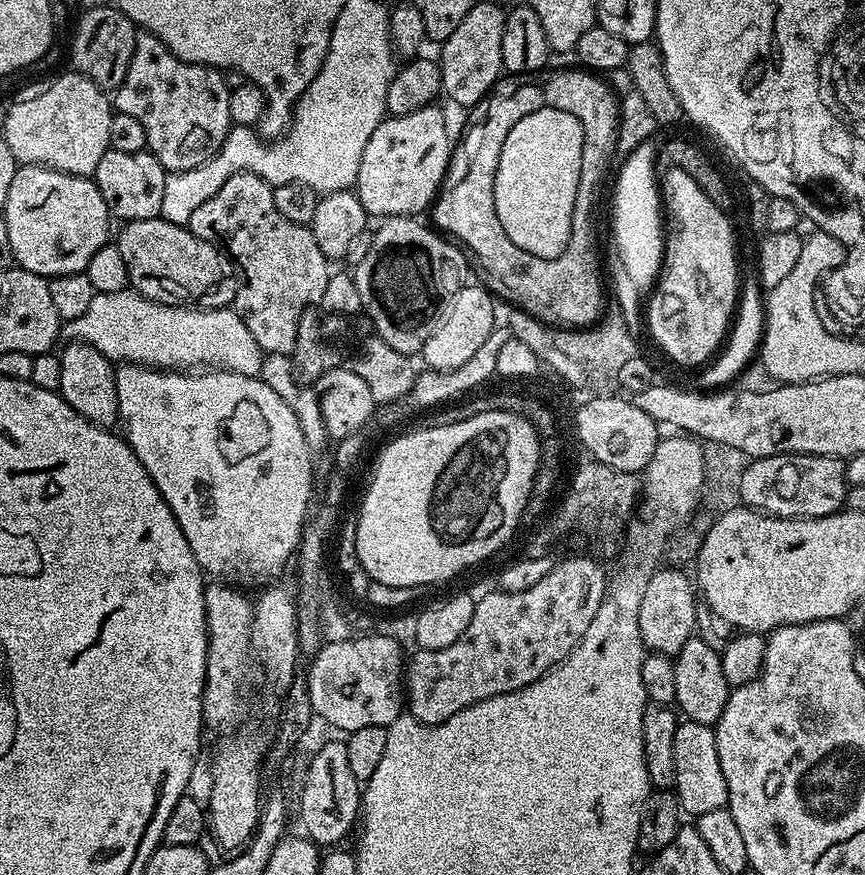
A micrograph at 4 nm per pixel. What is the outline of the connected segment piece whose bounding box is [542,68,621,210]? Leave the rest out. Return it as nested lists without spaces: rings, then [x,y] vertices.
[[[562,70],[552,75],[543,85],[545,105],[574,114],[582,123],[582,163],[579,170],[577,209],[588,203],[596,204],[602,194],[602,184],[620,126],[621,105],[615,89],[599,75],[588,70]]]

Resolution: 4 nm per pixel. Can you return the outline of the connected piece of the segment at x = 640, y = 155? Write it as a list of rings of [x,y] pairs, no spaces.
[[[642,143],[626,156],[616,180],[616,209],[612,212],[612,232],[616,235],[616,252],[620,255],[624,276],[634,287],[645,290],[655,285],[664,262],[662,196],[658,191],[658,176],[652,173],[652,163],[658,160],[658,148],[653,144]]]

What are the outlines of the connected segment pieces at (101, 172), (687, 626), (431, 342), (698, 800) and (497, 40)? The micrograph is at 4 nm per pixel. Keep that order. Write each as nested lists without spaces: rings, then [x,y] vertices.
[[[113,148],[102,154],[102,162],[98,162],[94,173],[96,185],[109,213],[115,219],[117,216],[120,222],[159,217],[167,177],[168,172],[152,152],[145,150],[138,154],[126,154],[123,150]]]
[[[657,567],[656,572],[650,578],[646,586],[646,594],[642,594],[642,606],[638,610],[638,630],[640,637],[648,652],[660,652],[664,656],[675,657],[686,646],[688,640],[693,639],[696,628],[696,600],[698,604],[698,592],[694,587],[691,575],[679,572],[676,568]]]
[[[465,283],[464,287],[454,294],[452,303],[448,305],[447,312],[444,313],[440,325],[426,338],[422,349],[422,357],[429,369],[433,372],[449,372],[465,362],[470,362],[474,354],[490,338],[494,324],[494,296],[487,292],[480,284]]]
[[[687,718],[681,719],[674,730],[674,774],[676,775],[676,801],[680,804],[681,813],[690,814],[695,818],[706,814],[706,810],[718,810],[728,802],[726,778],[722,778],[722,762],[718,762],[718,742],[713,725],[694,722]]]
[[[473,3],[454,34],[439,45],[438,63],[442,74],[442,92],[456,104],[479,105],[493,91],[496,79],[502,76],[502,30],[505,9],[496,4]]]

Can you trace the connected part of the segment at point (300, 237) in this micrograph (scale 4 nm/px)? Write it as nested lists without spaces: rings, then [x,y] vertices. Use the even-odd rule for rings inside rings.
[[[239,172],[234,174],[234,178],[226,178],[226,182],[222,182],[222,186],[218,186],[218,194],[213,194],[209,200],[202,202],[202,206],[198,206],[198,210],[194,210],[194,214],[190,214],[190,222],[186,227],[198,238],[202,238],[216,248],[223,250],[228,259],[236,265],[238,283],[236,286],[234,311],[242,318],[242,322],[246,322],[246,330],[250,330],[250,334],[254,334],[254,342],[258,342],[258,346],[267,355],[292,355],[295,346],[295,335],[298,331],[298,320],[302,315],[302,310],[311,304],[320,303],[322,293],[326,291],[326,282],[330,275],[330,261],[324,257],[322,250],[318,250],[318,242],[314,242],[314,234],[311,227],[307,224],[290,222],[290,218],[285,218],[278,211],[278,206],[274,206],[273,185],[268,184],[262,178],[258,178],[258,174],[250,174],[249,172]]]

